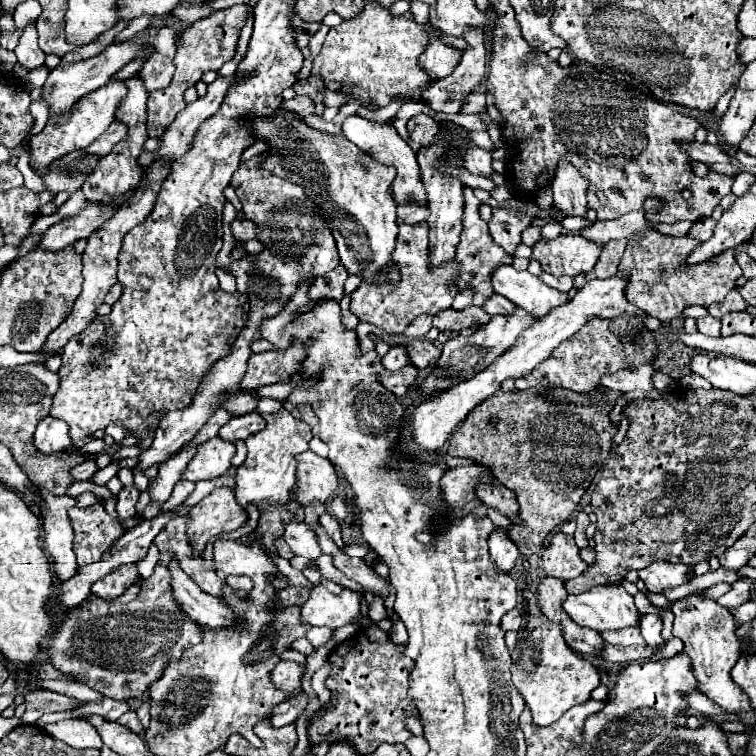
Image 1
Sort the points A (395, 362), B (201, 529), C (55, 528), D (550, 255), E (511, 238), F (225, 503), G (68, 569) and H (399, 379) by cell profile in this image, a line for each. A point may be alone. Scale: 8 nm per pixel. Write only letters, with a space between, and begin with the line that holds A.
A
B F
C G
D
E
H

